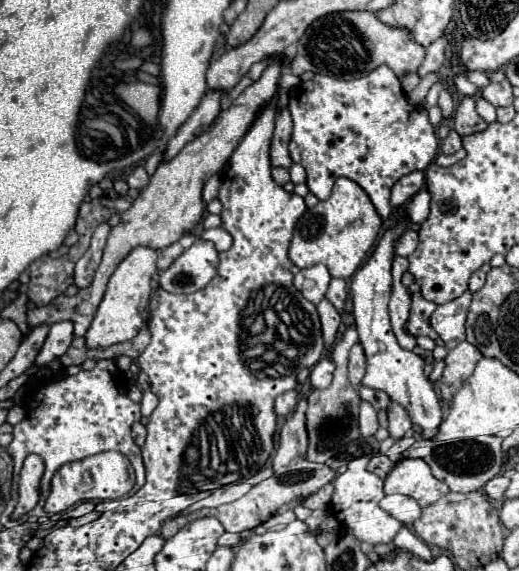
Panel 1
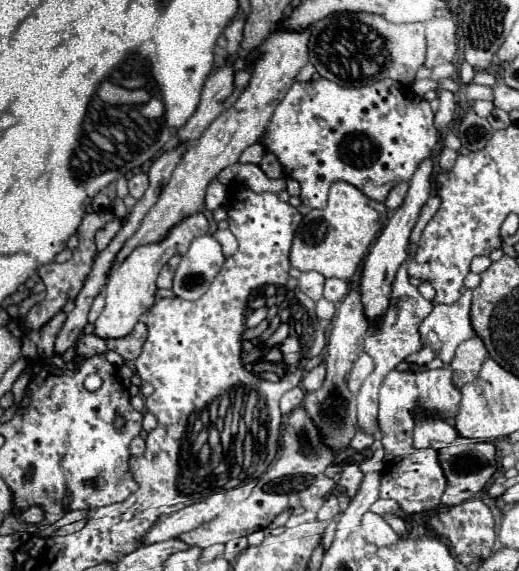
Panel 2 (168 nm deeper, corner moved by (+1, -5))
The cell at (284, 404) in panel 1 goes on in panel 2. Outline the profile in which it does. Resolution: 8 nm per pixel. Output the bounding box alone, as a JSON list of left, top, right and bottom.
[280,388,304,414]

